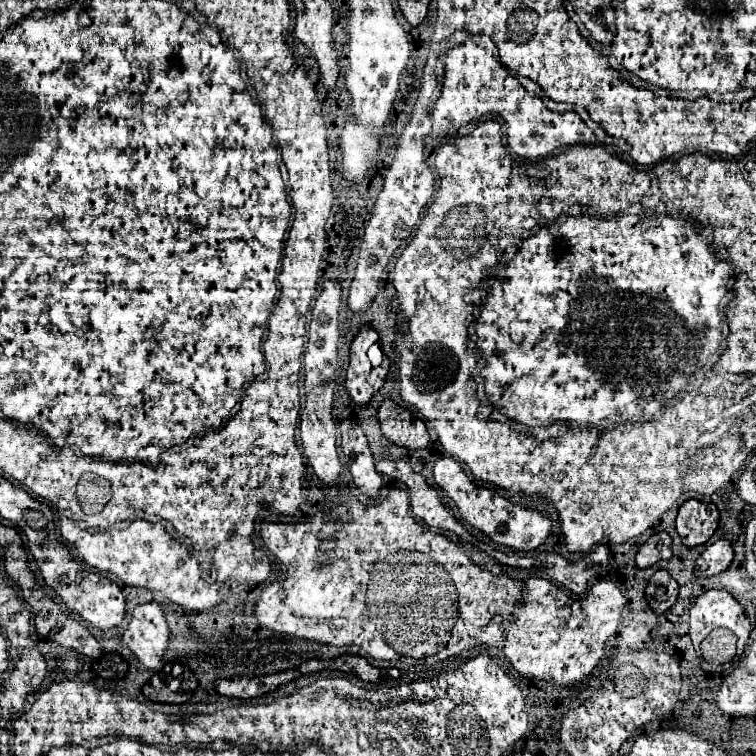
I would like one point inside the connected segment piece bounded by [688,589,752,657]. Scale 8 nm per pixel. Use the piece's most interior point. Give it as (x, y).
(716, 608)

